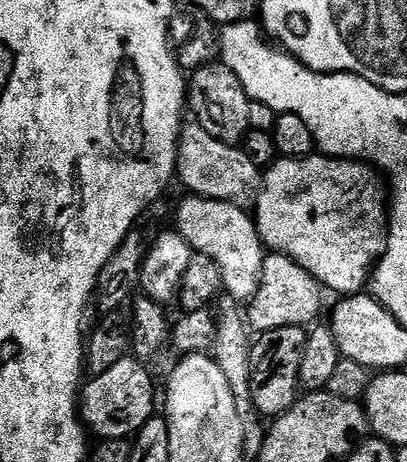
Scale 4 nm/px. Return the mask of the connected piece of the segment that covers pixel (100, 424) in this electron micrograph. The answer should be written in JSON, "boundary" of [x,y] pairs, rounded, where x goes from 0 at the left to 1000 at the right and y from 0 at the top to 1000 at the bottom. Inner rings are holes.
{"boundary":[[[314,773],[287,781],[278,799],[216,818],[199,851],[199,905],[219,920],[226,944],[246,942],[246,952],[307,950],[339,944],[342,931],[369,907],[383,905],[381,820],[359,784]]]}

